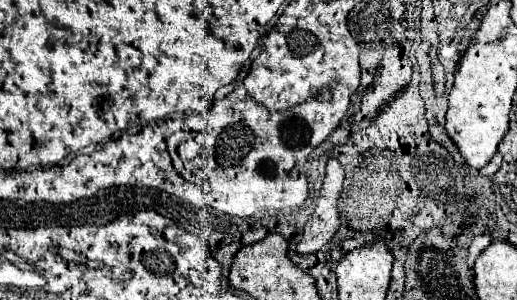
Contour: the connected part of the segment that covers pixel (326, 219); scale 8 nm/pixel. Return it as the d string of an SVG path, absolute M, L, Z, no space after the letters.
M330 158L326 164L326 178L316 200L314 214L304 224L304 236L298 242L298 254L312 254L318 252L338 230L338 196L342 192L344 170L336 158Z

